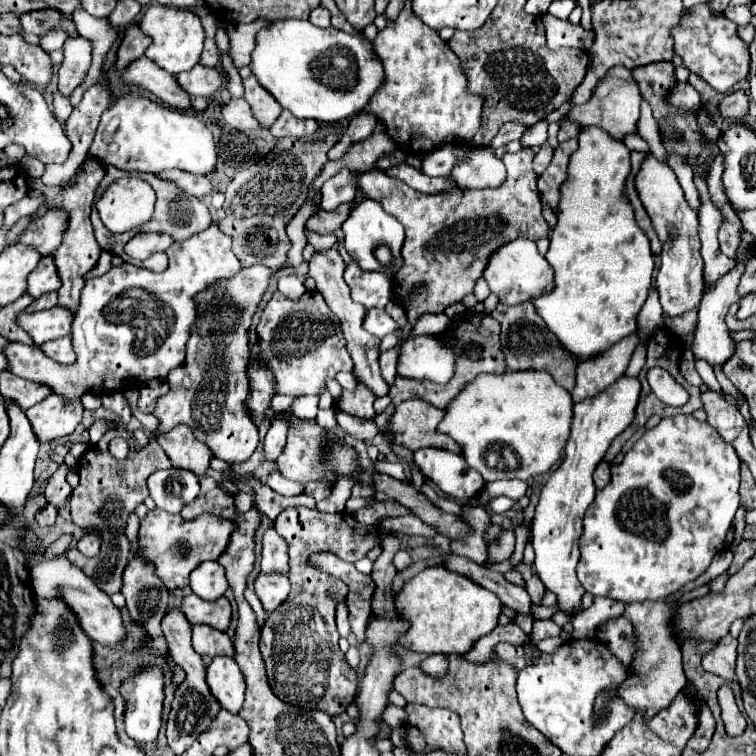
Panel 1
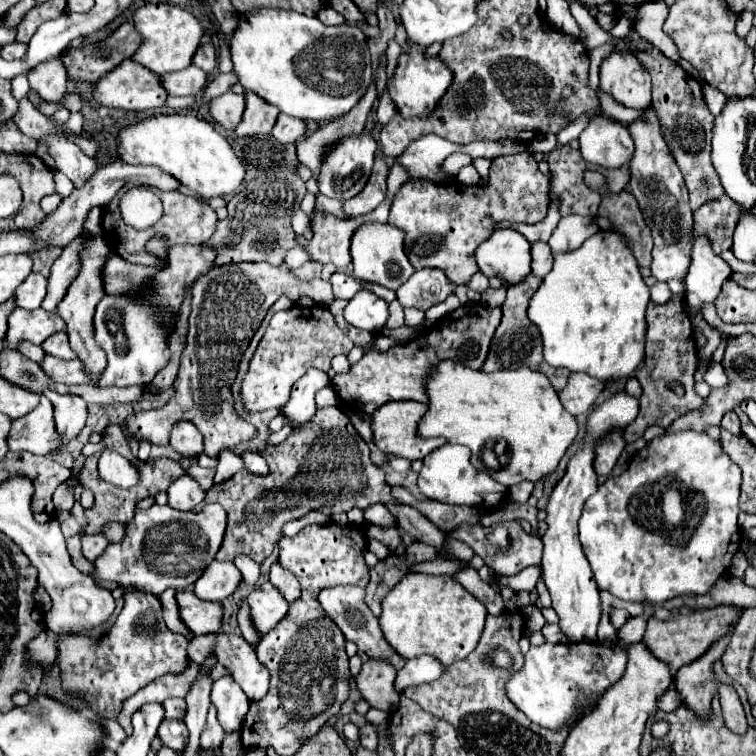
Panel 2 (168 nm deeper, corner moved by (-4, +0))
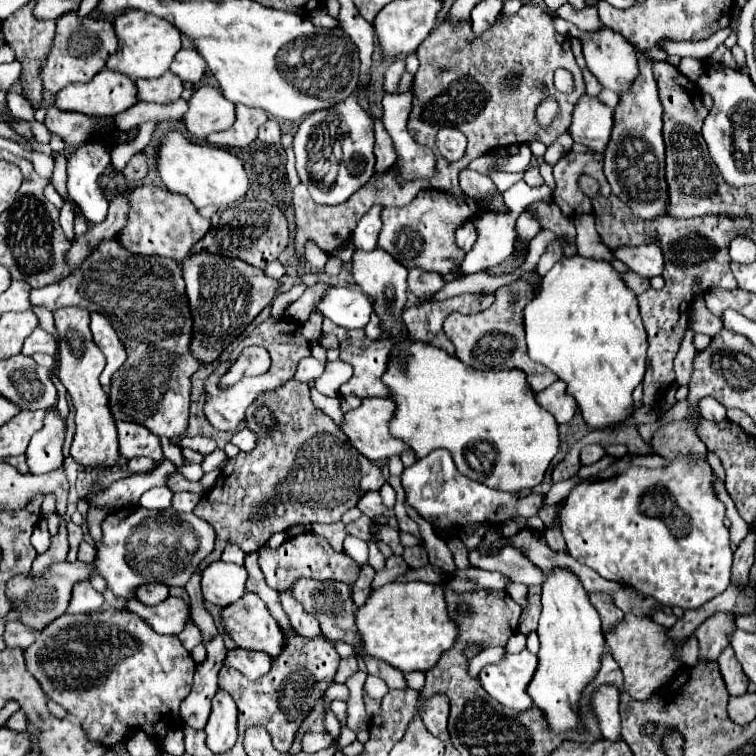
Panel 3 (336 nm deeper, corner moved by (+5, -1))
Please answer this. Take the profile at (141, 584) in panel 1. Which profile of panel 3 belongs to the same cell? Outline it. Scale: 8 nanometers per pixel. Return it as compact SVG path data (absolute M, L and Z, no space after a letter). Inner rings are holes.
M127 608L95 612L91 622L85 624L83 616L63 614L43 628L35 644L25 650L29 672L39 680L43 692L75 716L91 740L103 746L123 742L129 730L143 730L161 740L169 730L181 728L179 704L191 692L197 664L179 638L157 634Z

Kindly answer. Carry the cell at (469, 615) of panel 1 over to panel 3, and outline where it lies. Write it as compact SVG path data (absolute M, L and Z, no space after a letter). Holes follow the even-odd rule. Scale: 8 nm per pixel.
M389 582L377 590L373 590L367 598L367 602L363 604L363 608L357 608L355 612L355 622L357 628L361 632L363 638L363 652L373 656L373 658L381 658L385 662L389 662L391 666L399 668L401 672L411 672L411 670L429 670L433 668L439 658L453 648L453 644L459 638L459 626L457 622L449 616L447 610L447 602L445 602L445 592L441 586L431 586L425 582Z

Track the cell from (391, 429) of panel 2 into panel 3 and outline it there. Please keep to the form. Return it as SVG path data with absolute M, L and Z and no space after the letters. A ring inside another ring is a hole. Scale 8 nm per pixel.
M363 398L361 406L349 414L345 414L345 422L343 422L343 432L347 434L349 442L369 460L379 462L379 460L387 460L391 456L401 456L403 452L411 450L407 444L403 444L399 438L393 438L389 434L389 422L395 416L395 402L391 402L389 398Z

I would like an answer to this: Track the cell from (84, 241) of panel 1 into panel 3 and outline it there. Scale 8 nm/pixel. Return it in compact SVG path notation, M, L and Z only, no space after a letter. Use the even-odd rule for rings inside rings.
M59 308L53 312L55 330L59 334L59 368L57 378L67 388L75 406L77 432L71 444L71 456L81 466L113 466L119 458L115 418L109 410L109 396L99 384L99 374L105 368L105 356L95 346L89 330L89 312L85 308Z

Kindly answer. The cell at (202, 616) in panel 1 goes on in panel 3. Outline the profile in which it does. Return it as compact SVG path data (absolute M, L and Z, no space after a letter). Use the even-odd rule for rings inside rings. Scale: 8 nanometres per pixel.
M169 596L157 606L145 606L139 600L129 600L127 610L143 616L143 620L159 634L179 634L189 624L189 604L175 596Z

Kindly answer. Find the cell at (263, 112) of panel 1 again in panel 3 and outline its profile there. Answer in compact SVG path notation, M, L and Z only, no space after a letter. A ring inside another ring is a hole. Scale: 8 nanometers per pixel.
M237 104L235 124L225 132L215 132L207 136L207 142L213 146L247 146L257 138L257 130L265 120L267 114L263 110Z

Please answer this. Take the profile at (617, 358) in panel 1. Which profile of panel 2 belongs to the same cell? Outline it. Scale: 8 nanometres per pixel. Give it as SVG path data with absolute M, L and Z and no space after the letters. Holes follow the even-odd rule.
M572 373L564 391L558 391L558 397L564 409L574 417L578 417L592 407L592 403L598 399L602 389L604 389L602 381L592 379L590 375L584 373Z

